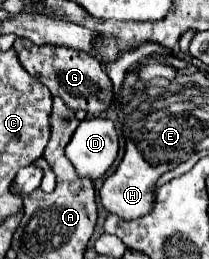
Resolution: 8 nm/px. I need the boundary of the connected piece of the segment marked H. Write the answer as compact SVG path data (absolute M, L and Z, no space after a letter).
M125 137L125 139L127 139L125 157L123 157L121 165L117 167L117 171L105 179L105 183L101 187L101 203L103 203L105 211L115 213L125 221L131 221L131 219L143 217L145 213L151 211L151 207L155 203L153 185L165 171L171 171L171 161L163 161L163 165L151 165L151 161L147 161L147 157L143 157L143 153L139 153L139 149L135 149L135 141L131 141L131 137Z

